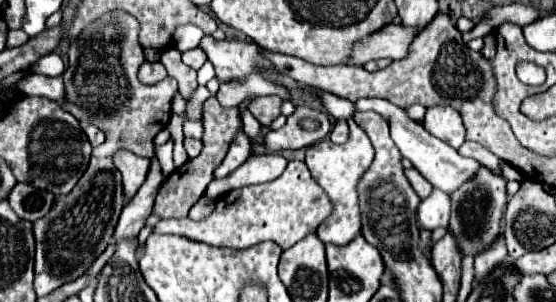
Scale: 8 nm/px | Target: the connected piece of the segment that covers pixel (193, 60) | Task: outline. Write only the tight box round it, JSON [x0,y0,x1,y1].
[182,49,206,69]

